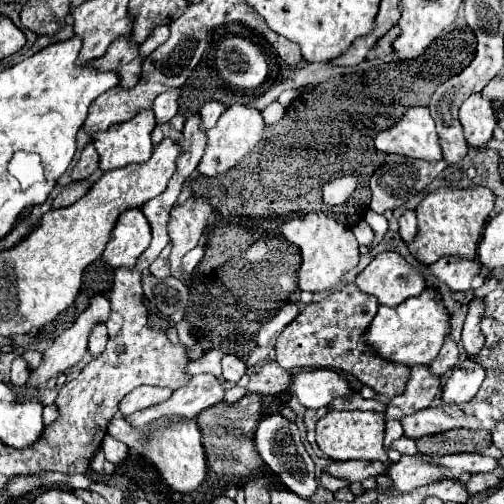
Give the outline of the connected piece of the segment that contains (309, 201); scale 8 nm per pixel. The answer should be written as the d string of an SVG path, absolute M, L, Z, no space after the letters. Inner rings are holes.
M455 27L445 37L437 37L417 59L381 63L363 73L349 73L315 87L305 87L287 107L283 119L265 127L253 153L249 153L235 171L217 177L199 175L191 181L191 195L207 197L223 219L241 215L267 219L289 213L323 213L351 229L369 209L369 177L385 159L385 153L375 149L373 137L393 127L407 109L427 105L431 93L449 77L461 73L473 55L475 33L469 27ZM345 175L359 177L357 189L343 205L325 205L321 187Z

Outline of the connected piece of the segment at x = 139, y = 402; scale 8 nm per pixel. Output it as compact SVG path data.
M141 387L141 389L135 389L135 391L131 391L129 395L123 397L121 413L129 415L129 413L135 413L139 409L163 403L171 395L173 395L173 389L167 389L167 387Z

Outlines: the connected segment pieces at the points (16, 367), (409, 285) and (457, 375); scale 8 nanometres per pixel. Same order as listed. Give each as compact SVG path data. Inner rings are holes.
M21 355L15 357L15 361L13 361L13 365L11 365L11 383L13 383L13 385L25 385L29 373L31 373L29 363L27 363Z
M379 253L357 275L355 283L387 307L397 307L409 297L421 295L427 287L419 271L399 253Z
M461 361L453 369L451 375L447 375L445 385L443 385L443 403L465 403L471 401L485 381L487 371L481 363L477 361Z

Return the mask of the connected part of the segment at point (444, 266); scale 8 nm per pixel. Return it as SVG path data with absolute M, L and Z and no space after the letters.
M441 257L429 269L439 281L443 281L453 291L477 289L485 281L485 277L481 277L481 267L477 265L475 259Z

